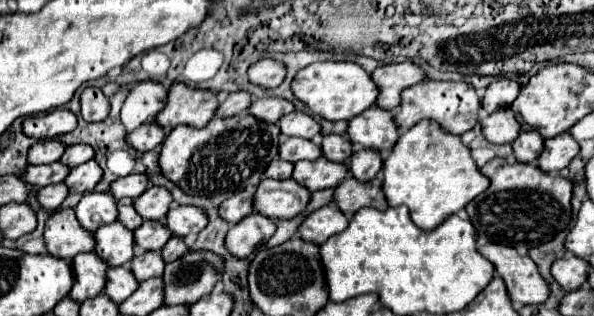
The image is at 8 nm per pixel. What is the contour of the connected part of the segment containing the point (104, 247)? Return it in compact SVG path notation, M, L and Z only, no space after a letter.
M111 222L93 232L95 254L107 266L127 266L133 258L133 232L127 230L121 222Z

